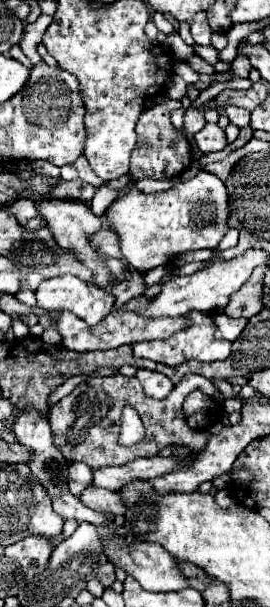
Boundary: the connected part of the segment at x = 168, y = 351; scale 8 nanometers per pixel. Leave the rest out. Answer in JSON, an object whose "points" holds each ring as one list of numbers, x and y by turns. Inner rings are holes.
{"points":[[191,311,191,325,175,335,171,335,165,341,147,341,147,343,135,343,133,345,133,353,135,357,143,357,143,359,151,359,169,367,177,367,183,361,223,361,231,355,231,343,227,341,217,341,215,339,215,323,207,313,199,313,199,311]]}

